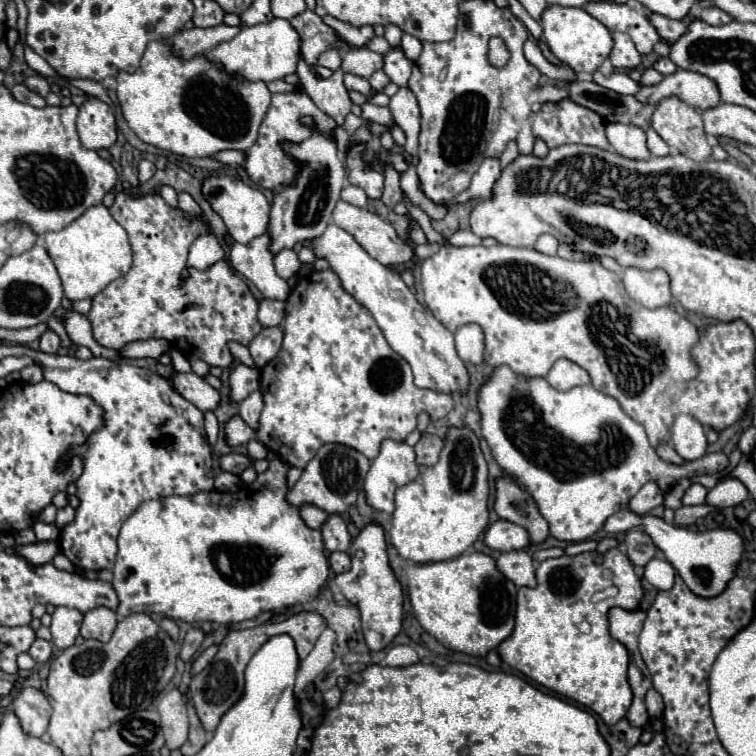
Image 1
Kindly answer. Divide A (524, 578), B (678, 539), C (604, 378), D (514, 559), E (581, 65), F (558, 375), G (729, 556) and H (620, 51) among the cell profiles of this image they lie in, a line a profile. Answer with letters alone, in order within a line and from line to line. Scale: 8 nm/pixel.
A D
B G
C
E
F
H

